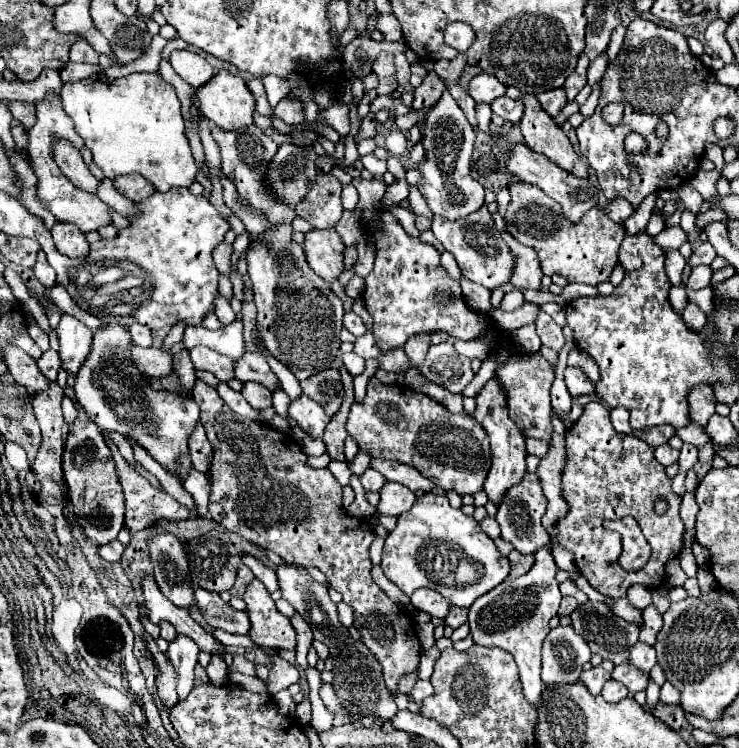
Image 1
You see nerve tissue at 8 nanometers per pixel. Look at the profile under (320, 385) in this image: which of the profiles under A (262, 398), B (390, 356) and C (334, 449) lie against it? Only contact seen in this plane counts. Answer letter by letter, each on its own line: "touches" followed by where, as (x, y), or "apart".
A: apart
B: apart
C: touches (344, 393)

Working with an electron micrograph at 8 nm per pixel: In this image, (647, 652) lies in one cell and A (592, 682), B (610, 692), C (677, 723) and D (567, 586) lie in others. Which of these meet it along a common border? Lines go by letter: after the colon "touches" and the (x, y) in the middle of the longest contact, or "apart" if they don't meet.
A: apart
B: apart
C: apart
D: apart

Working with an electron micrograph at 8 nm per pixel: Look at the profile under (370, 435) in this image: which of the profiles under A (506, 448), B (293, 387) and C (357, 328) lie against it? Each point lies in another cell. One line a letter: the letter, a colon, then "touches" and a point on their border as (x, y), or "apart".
A: touches (489, 447)
B: apart
C: apart

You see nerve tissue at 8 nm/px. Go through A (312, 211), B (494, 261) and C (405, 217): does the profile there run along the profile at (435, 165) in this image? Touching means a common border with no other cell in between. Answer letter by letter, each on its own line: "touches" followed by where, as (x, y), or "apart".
A: apart
B: touches (458, 217)
C: apart

